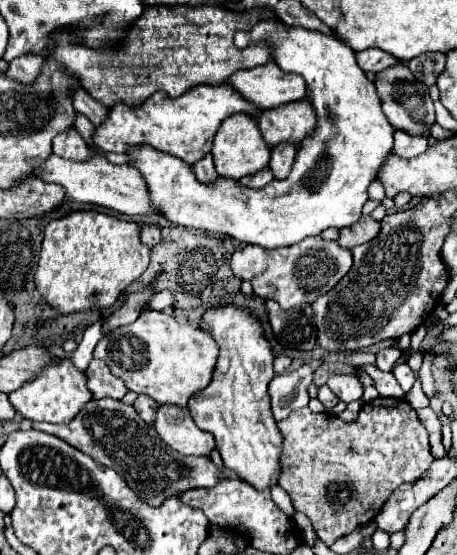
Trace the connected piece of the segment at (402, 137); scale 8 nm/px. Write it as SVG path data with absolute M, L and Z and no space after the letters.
M396 129L394 131L394 149L392 149L392 153L398 155L398 157L404 157L404 159L412 159L412 157L426 151L428 141L430 141L428 135L410 135L402 129Z

